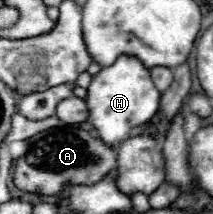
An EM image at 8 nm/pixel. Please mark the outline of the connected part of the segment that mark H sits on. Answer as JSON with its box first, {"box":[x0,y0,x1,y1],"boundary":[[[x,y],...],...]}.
{"box":[86,55,160,147],"boundary":[[[122,55],[114,65],[102,67],[88,85],[86,105],[88,105],[88,123],[96,129],[102,143],[108,147],[120,145],[132,133],[132,129],[144,125],[154,117],[160,107],[160,91],[150,79],[150,71],[134,55]]]}

